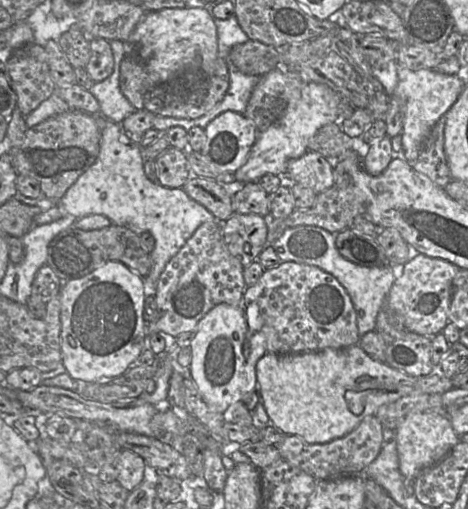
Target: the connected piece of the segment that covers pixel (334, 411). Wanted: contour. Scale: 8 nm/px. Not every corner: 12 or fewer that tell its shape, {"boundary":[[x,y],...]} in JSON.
{"boundary":[[359,344],[256,364],[272,426],[308,443],[350,433],[384,404],[443,395]]}

